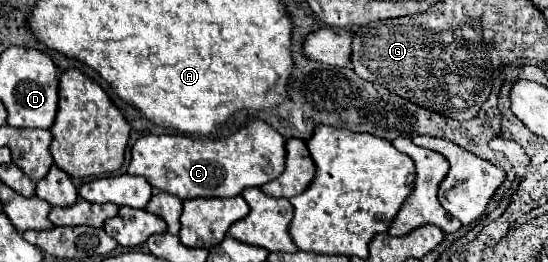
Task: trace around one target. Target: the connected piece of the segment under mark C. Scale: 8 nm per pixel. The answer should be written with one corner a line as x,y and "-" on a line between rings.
246,118
242,128
230,136
208,138
208,136
184,136
184,134
164,134
164,136
142,136
132,146
132,158
128,174
144,176
152,188
174,194
182,200
220,196
238,196
244,188
262,186
274,180
286,162
284,138
260,118

